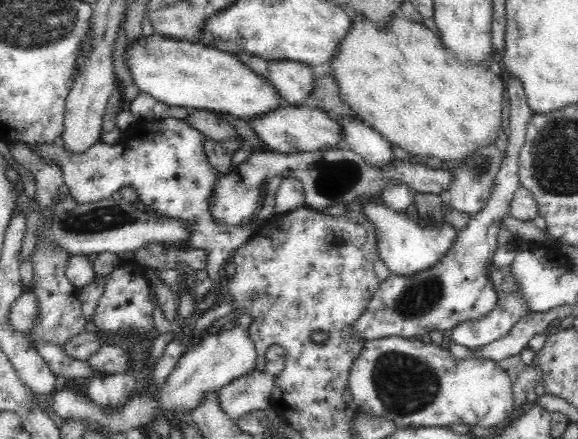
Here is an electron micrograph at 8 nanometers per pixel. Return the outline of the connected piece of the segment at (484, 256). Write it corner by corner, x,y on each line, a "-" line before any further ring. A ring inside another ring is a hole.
511,77
505,84
509,94
510,115
508,145
501,162
500,170
495,176
494,186
488,202
468,224
457,231
449,251
444,253
442,260
434,263
425,271
413,275
398,276
394,273
381,281
366,310
354,320
352,337
364,339
364,342
383,339
389,336
401,336
405,339
416,339
431,330
452,330
462,322
472,322
486,316
494,310
498,295
490,283
490,264
498,243
496,236
501,220
509,214
509,204
521,183
518,176
518,161
521,148
526,140
526,127
533,118
533,112
526,100
522,81

